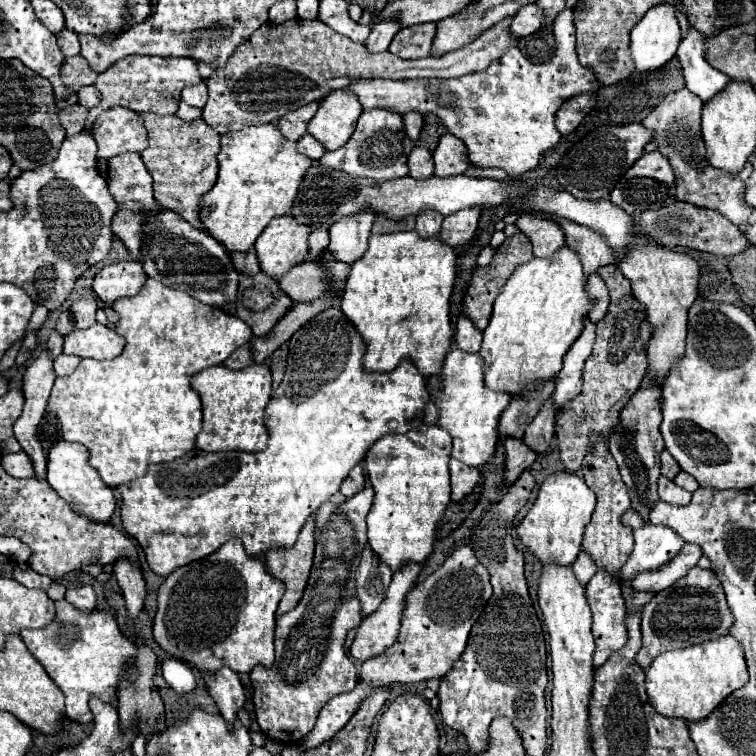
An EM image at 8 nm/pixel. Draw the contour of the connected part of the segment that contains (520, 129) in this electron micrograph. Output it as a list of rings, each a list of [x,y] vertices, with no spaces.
[[[566,8],[562,10],[556,20],[554,20],[554,38],[556,38],[556,54],[552,60],[544,64],[532,64],[530,60],[524,58],[524,54],[516,48],[510,46],[506,54],[498,60],[492,60],[492,64],[476,74],[466,74],[460,78],[448,78],[448,80],[438,80],[438,78],[418,78],[418,80],[360,80],[352,84],[352,92],[360,98],[360,104],[364,110],[372,108],[386,108],[390,112],[398,112],[400,116],[408,112],[432,112],[436,114],[444,126],[458,136],[466,148],[468,148],[468,160],[472,166],[478,168],[502,168],[506,170],[508,176],[522,176],[524,172],[532,170],[538,166],[542,154],[550,148],[554,148],[560,142],[560,132],[554,126],[554,114],[562,106],[564,100],[572,98],[574,94],[582,92],[592,92],[598,90],[598,80],[596,76],[580,66],[574,50],[574,22],[572,22],[572,10]]]

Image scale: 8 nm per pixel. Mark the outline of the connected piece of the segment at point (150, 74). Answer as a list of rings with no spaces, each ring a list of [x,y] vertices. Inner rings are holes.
[[[126,56],[120,62],[114,62],[106,72],[98,74],[94,86],[102,94],[102,102],[89,110],[85,128],[91,128],[96,118],[112,106],[130,108],[134,112],[154,112],[154,114],[174,114],[178,110],[180,92],[184,86],[200,84],[204,78],[198,72],[196,60],[184,58],[168,58],[162,60],[158,56]]]

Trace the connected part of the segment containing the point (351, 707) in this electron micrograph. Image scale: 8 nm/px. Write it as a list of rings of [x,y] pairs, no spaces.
[[[470,546],[454,548],[452,554],[444,560],[444,564],[408,594],[408,604],[404,608],[404,618],[396,642],[382,654],[362,664],[360,684],[352,692],[332,698],[322,708],[316,726],[310,734],[304,736],[298,748],[312,750],[324,744],[324,740],[332,740],[334,734],[342,730],[346,722],[354,716],[358,704],[364,700],[370,686],[390,686],[394,682],[412,684],[428,678],[446,676],[448,670],[452,670],[454,662],[460,660],[462,652],[466,650],[472,620],[480,616],[490,596],[492,586],[488,580],[488,570],[478,562],[474,550]]]

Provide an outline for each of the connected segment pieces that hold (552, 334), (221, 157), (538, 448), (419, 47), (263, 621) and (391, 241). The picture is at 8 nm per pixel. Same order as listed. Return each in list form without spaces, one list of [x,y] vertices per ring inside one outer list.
[[[566,244],[558,248],[550,258],[534,256],[532,260],[520,264],[514,270],[514,274],[508,278],[502,292],[498,294],[490,324],[484,330],[484,342],[480,354],[486,362],[484,384],[490,390],[504,390],[508,394],[516,394],[520,392],[520,388],[526,388],[526,384],[548,380],[548,376],[556,376],[560,372],[564,354],[574,344],[574,340],[582,334],[584,318],[594,308],[594,298],[590,298],[586,286],[588,286],[588,278],[584,276],[580,256],[576,250],[572,250]]]
[[[274,122],[224,134],[218,154],[218,180],[202,198],[200,214],[204,228],[228,252],[246,252],[254,246],[272,216],[290,212],[312,162],[308,156],[296,152],[296,142],[286,140]]]
[[[552,400],[548,404],[544,404],[544,408],[540,408],[536,420],[532,420],[532,424],[526,428],[522,442],[534,450],[536,454],[542,454],[554,436],[554,416],[556,416],[556,408],[552,404]]]
[[[434,22],[402,28],[394,36],[388,50],[392,54],[396,54],[398,58],[424,58],[424,56],[430,54],[434,34],[436,34],[436,24]]]
[[[230,538],[226,544],[222,544],[214,554],[202,558],[202,560],[196,560],[188,566],[180,566],[176,568],[164,582],[162,586],[158,588],[158,610],[156,610],[156,618],[154,618],[154,640],[174,658],[180,658],[180,660],[186,660],[190,666],[198,666],[198,668],[204,668],[204,670],[216,670],[220,666],[228,666],[234,672],[250,672],[256,664],[262,664],[262,666],[270,666],[274,662],[274,622],[276,622],[276,608],[278,608],[278,602],[284,594],[284,584],[282,580],[274,578],[266,566],[264,566],[264,560],[262,556],[250,556],[242,544],[240,538]]]
[[[394,232],[370,236],[368,250],[352,264],[346,288],[342,292],[340,308],[352,320],[362,334],[368,350],[364,356],[364,368],[368,370],[392,370],[402,358],[412,358],[416,368],[424,376],[440,374],[444,358],[452,344],[450,326],[450,294],[456,280],[456,252],[452,246],[440,242],[438,236],[422,238],[418,232]]]

